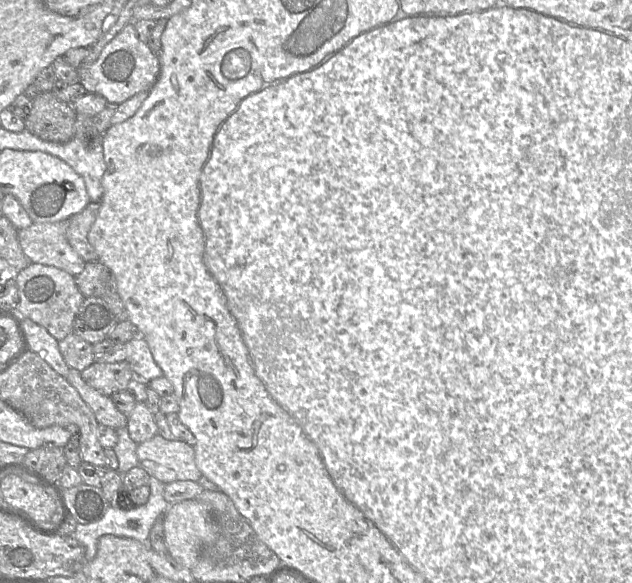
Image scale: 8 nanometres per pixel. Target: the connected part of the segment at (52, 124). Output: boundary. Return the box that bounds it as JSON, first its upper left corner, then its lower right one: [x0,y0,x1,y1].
[25,91,77,144]

